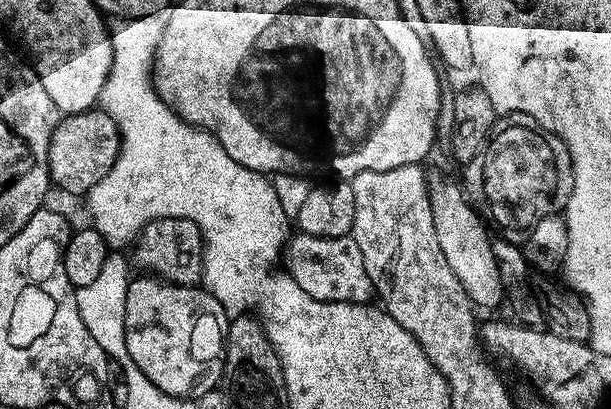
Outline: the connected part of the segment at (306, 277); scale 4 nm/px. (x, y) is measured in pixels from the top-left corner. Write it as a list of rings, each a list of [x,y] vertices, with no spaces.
[[[299,232],[290,237],[285,249],[285,270],[309,294],[325,302],[345,302],[346,304],[371,304],[375,287],[365,270],[365,258],[357,247],[355,237],[348,234],[337,238],[325,238]]]

